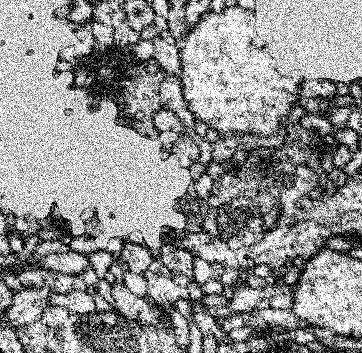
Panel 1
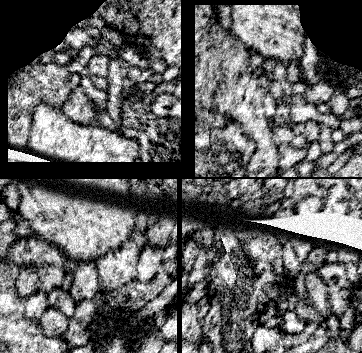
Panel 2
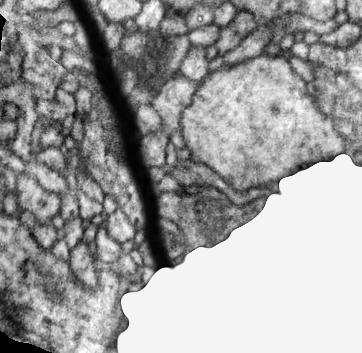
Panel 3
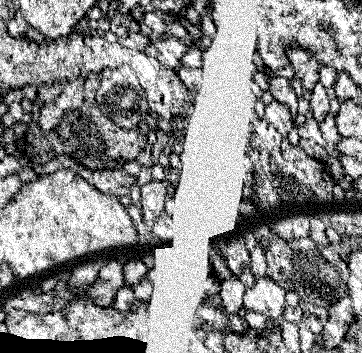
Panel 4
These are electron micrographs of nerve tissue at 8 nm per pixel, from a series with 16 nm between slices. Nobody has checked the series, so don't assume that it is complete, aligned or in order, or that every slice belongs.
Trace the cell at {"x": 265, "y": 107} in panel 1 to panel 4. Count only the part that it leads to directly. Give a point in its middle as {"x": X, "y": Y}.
{"x": 70, "y": 240}

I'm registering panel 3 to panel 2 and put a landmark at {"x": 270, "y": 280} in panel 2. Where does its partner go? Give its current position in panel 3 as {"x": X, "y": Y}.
{"x": 95, "y": 154}

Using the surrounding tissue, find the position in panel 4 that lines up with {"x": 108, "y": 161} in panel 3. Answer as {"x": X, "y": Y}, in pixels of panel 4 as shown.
{"x": 305, "y": 178}

